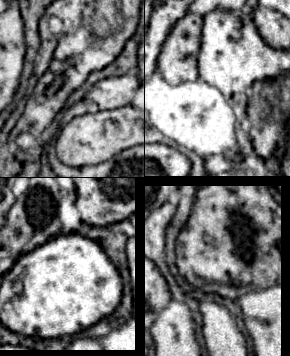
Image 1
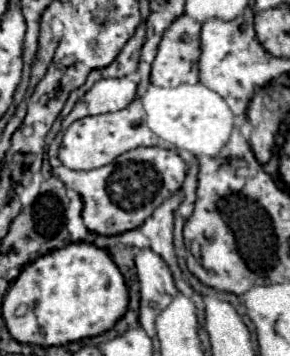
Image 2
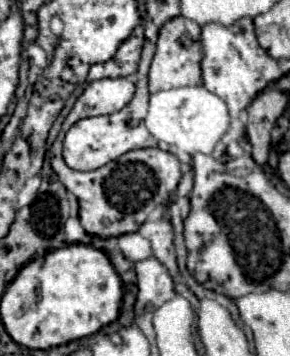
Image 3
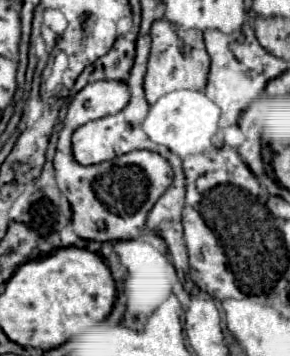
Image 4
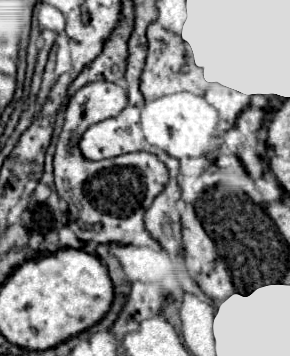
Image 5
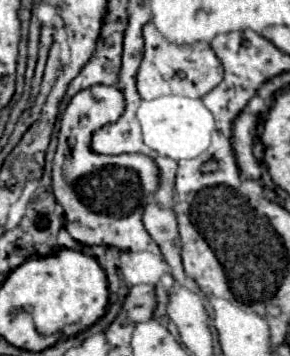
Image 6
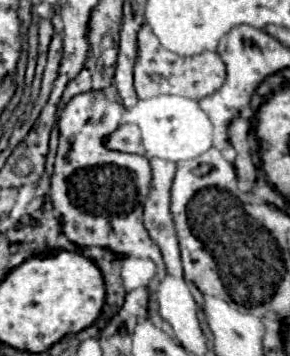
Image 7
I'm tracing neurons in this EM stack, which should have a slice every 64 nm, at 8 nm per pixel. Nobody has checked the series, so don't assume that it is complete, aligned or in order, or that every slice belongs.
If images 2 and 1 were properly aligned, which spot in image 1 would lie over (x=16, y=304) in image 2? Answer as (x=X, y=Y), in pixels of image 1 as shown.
(x=6, y=297)

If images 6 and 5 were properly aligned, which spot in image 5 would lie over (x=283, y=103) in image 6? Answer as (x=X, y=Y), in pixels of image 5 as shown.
(x=283, y=103)

